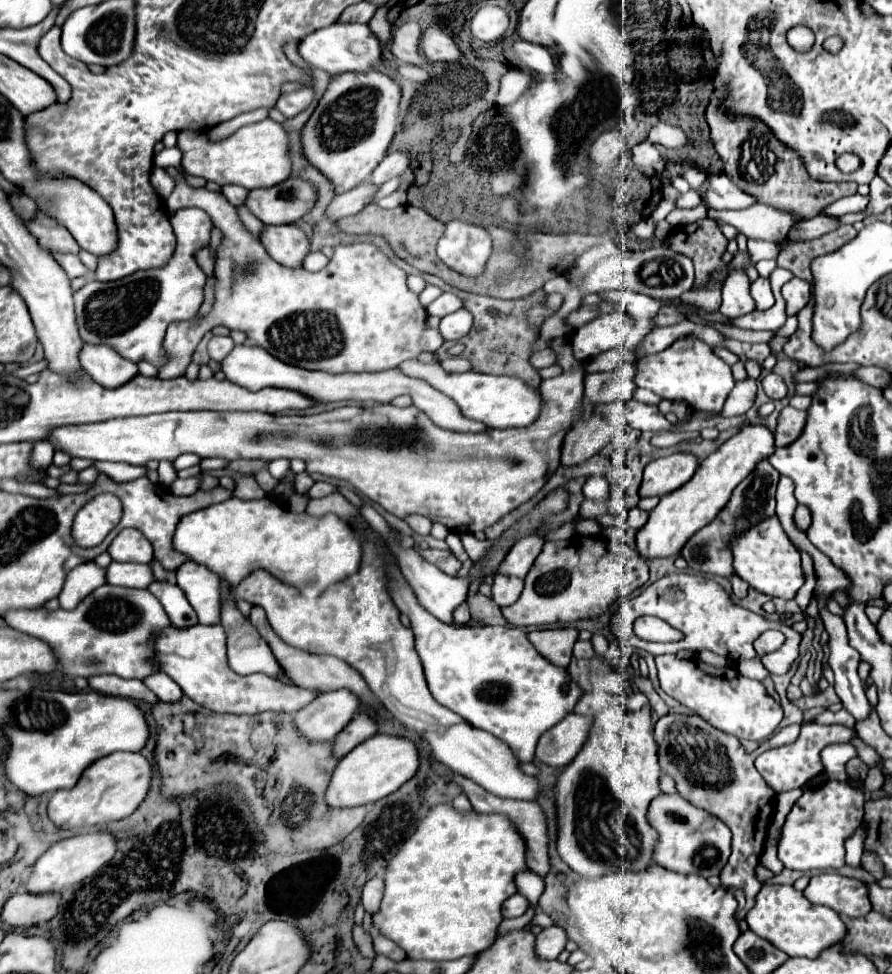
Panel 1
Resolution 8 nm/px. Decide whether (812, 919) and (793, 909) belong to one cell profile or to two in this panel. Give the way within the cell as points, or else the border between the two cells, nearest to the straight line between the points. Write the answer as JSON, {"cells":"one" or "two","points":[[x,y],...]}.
{"cells":"one","points":[[804,913]]}

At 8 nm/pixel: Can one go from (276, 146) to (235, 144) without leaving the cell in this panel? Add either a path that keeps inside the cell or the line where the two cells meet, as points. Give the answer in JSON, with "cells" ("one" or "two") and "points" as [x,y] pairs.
{"cells":"one","points":[[256,148]]}

